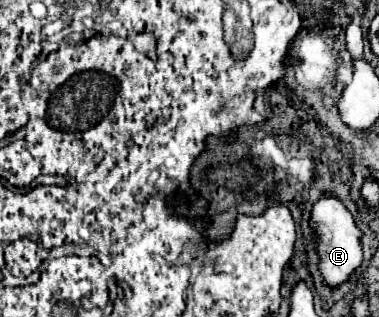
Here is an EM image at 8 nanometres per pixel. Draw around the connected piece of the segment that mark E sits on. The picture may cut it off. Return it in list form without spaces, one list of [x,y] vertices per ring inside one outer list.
[[[322,193],[320,199],[312,205],[310,211],[310,227],[316,231],[316,253],[318,253],[318,271],[326,287],[336,289],[350,281],[350,275],[362,265],[362,231],[354,221],[354,215],[344,207],[344,203],[330,195]]]

